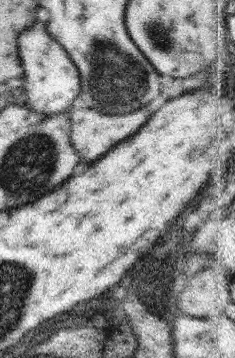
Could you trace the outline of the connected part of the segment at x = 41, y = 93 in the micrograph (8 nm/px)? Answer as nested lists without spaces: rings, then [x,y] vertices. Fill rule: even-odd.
[[[37,22],[19,36],[19,56],[25,76],[25,103],[38,115],[51,116],[68,112],[73,101],[80,96],[79,69],[69,58],[67,51],[49,36],[45,24]],[[29,52],[29,54],[27,54]]]

